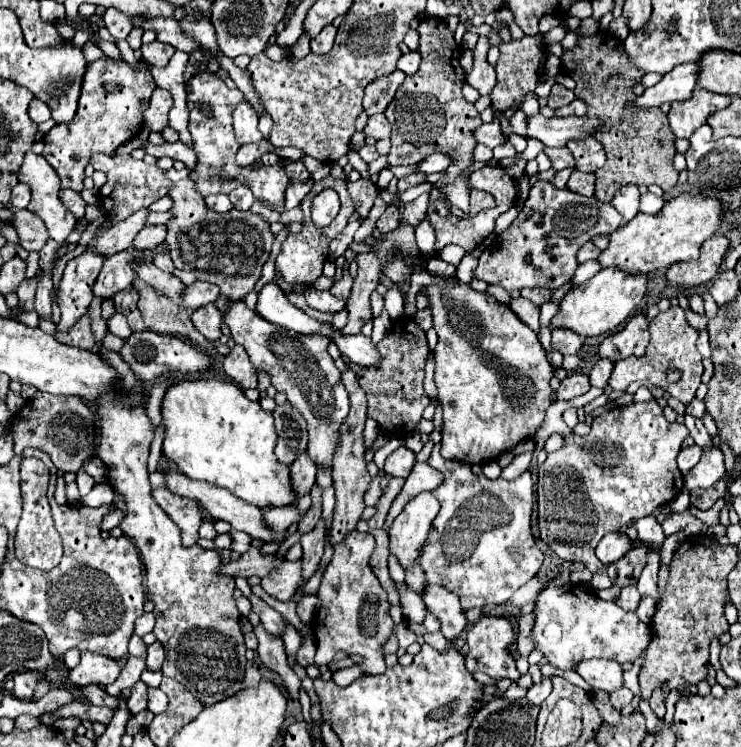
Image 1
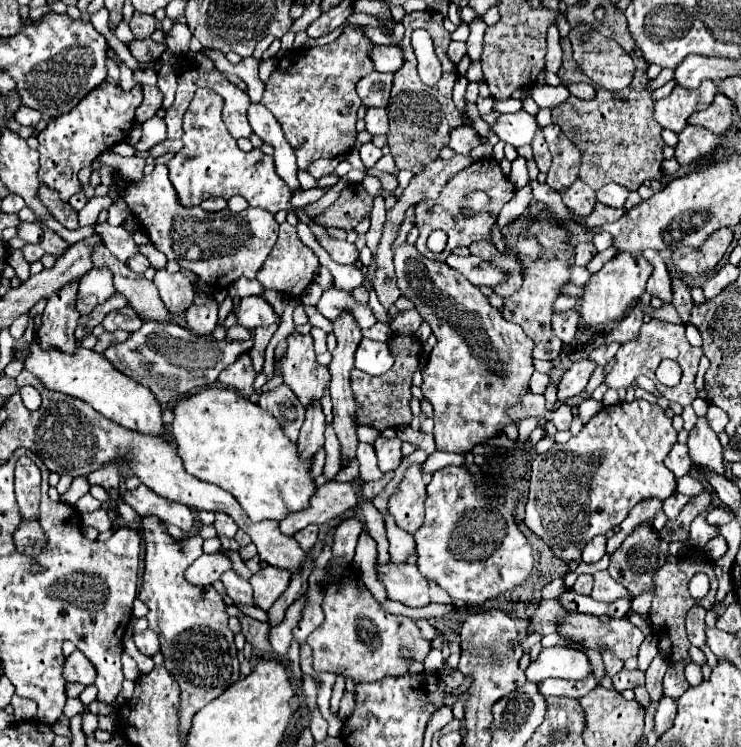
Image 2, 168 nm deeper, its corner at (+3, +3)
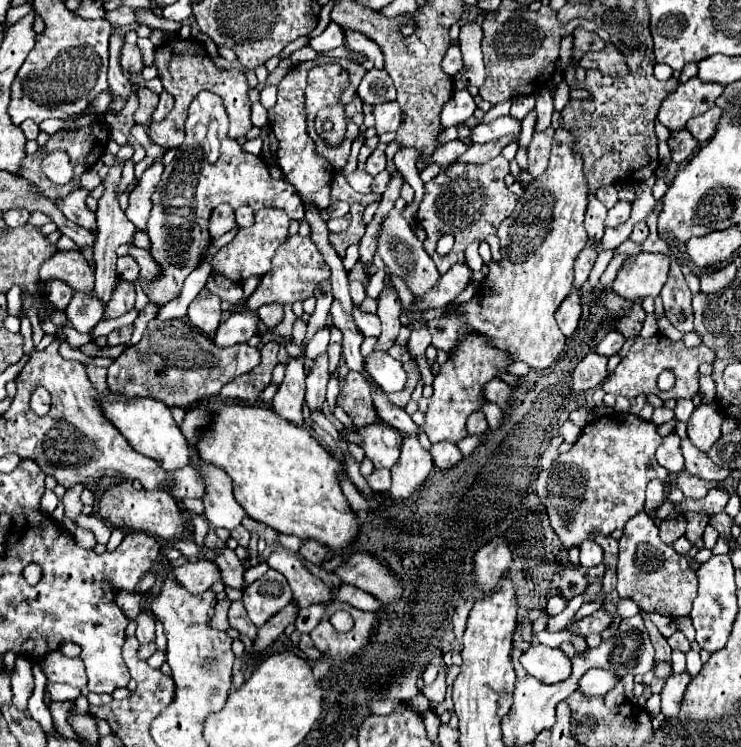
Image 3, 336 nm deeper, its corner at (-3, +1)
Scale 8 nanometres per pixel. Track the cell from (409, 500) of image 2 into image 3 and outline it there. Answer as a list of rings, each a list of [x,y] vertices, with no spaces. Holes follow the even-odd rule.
[[[405,436],[401,446],[401,458],[391,468],[391,500],[403,502],[411,498],[417,490],[423,488],[429,472],[433,468],[433,458],[427,450],[421,448],[417,436]]]

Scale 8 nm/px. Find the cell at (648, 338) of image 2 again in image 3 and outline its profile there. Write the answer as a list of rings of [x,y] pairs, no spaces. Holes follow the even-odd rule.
[[[655,334],[651,338],[641,338],[639,336],[633,342],[633,346],[629,348],[629,354],[615,368],[615,372],[611,372],[605,378],[603,390],[611,392],[615,396],[625,396],[629,400],[637,398],[639,394],[647,394],[647,396],[655,394],[655,396],[659,396],[663,400],[667,400],[667,398],[677,398],[677,400],[679,398],[689,398],[691,400],[697,394],[697,390],[699,390],[699,366],[703,362],[713,362],[713,360],[715,360],[715,352],[711,348],[707,348],[705,344],[697,346],[697,348],[687,348],[683,344],[683,340],[673,342],[667,336],[663,336],[663,334]],[[665,368],[671,368],[677,374],[677,384],[669,392],[661,392],[657,388],[657,376]]]

